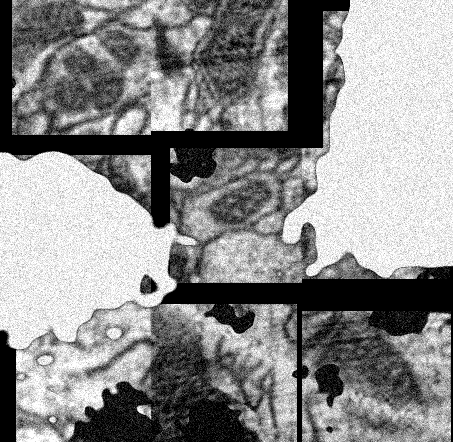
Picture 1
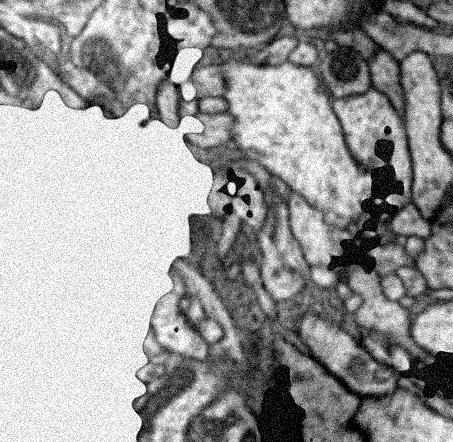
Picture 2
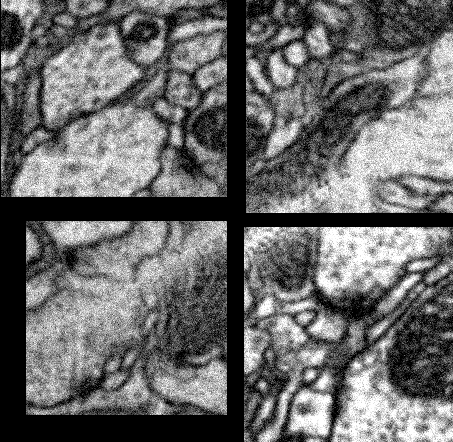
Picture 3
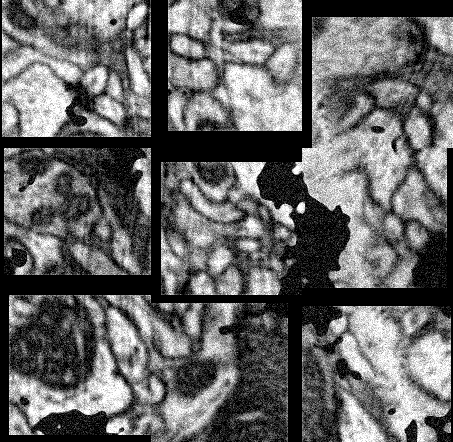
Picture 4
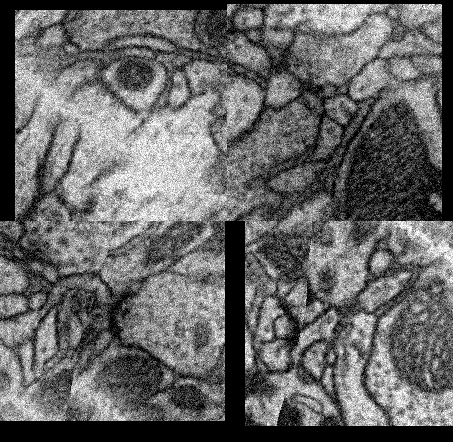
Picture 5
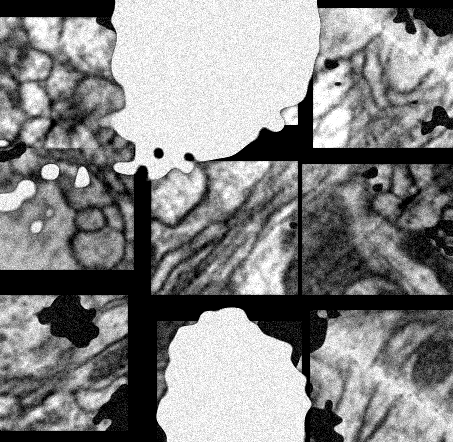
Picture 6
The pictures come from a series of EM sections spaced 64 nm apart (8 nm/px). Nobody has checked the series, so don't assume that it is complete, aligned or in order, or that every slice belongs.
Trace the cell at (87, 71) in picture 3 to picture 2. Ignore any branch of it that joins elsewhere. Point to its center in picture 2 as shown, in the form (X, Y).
(371, 131)

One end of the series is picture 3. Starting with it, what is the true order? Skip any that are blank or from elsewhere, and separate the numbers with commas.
3, 1, 5, 4, 6, 2

